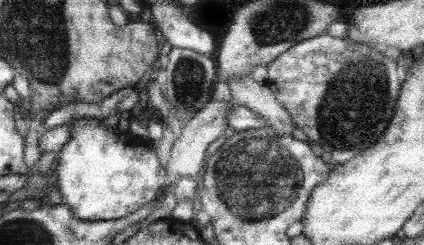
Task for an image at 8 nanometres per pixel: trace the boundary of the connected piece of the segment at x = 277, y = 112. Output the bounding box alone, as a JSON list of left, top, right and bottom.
[227,75,296,135]

